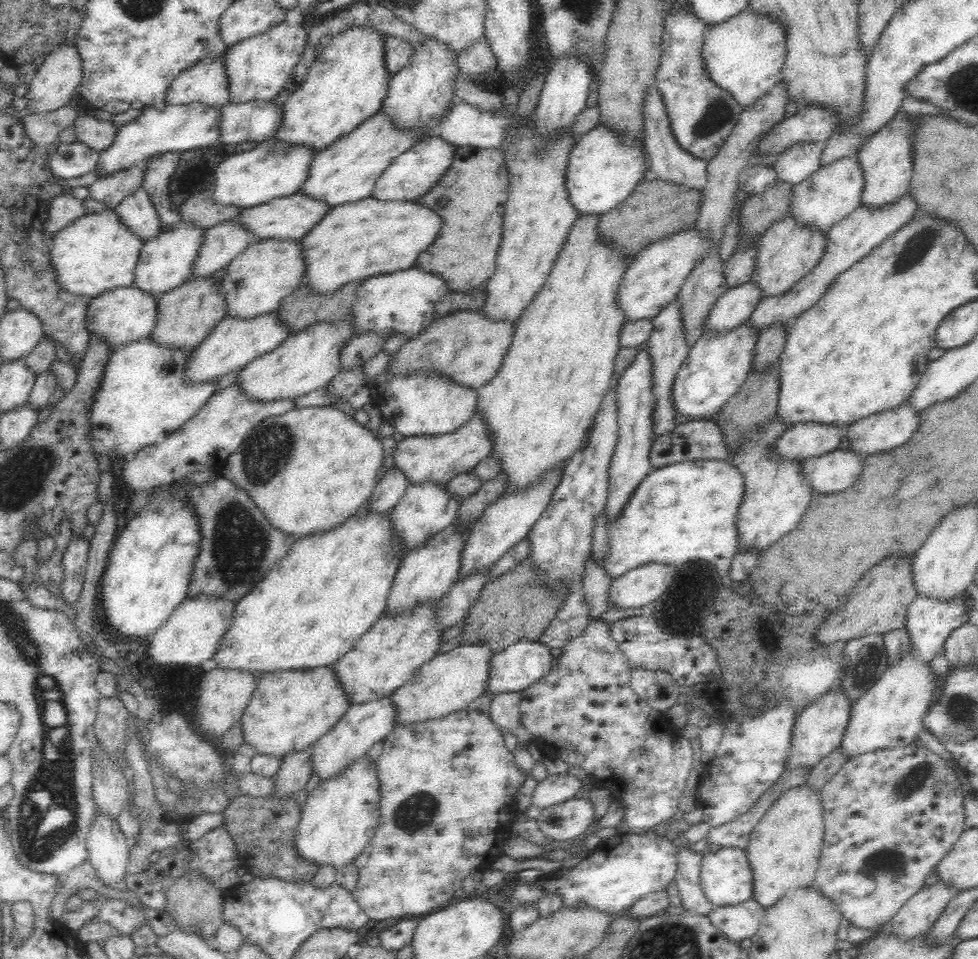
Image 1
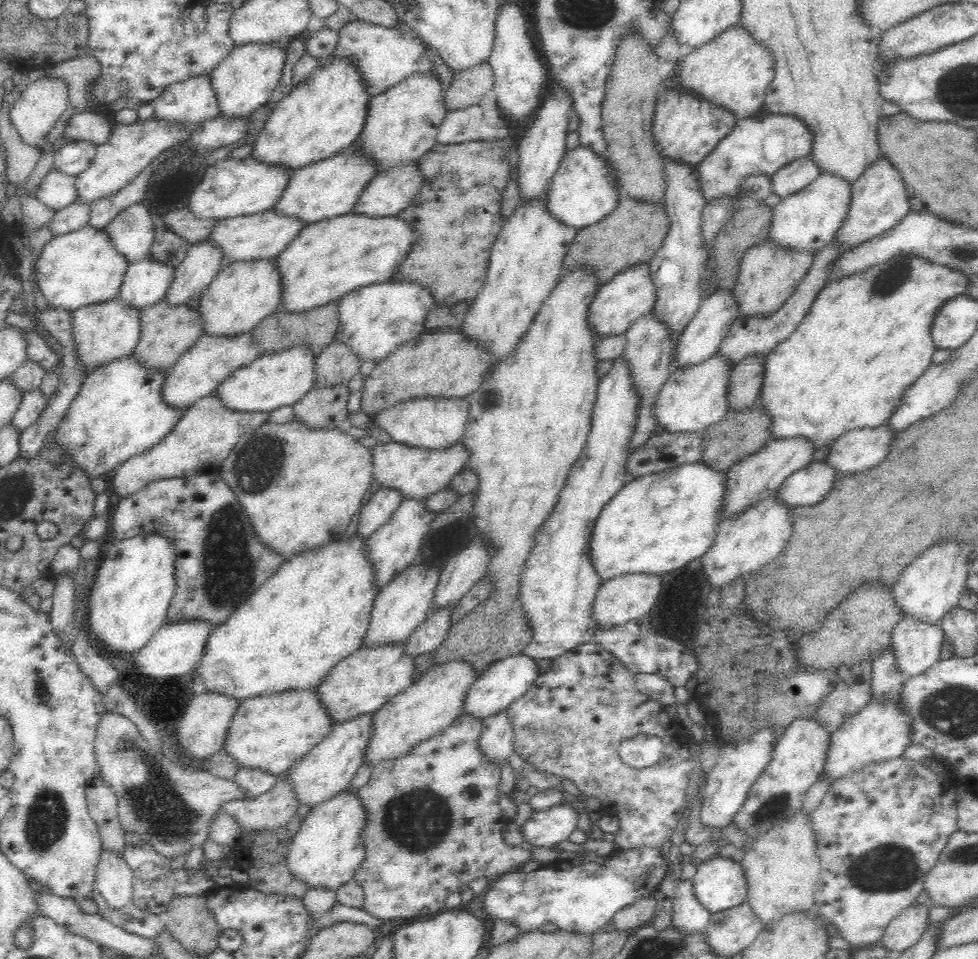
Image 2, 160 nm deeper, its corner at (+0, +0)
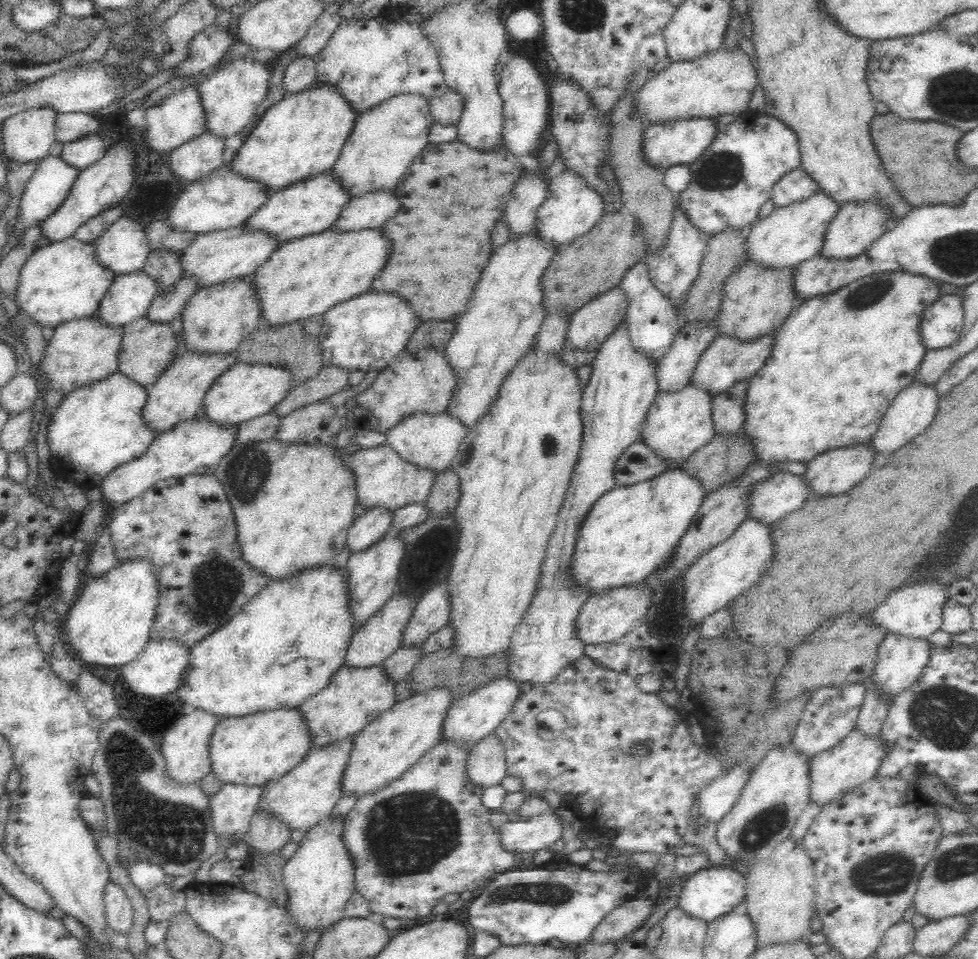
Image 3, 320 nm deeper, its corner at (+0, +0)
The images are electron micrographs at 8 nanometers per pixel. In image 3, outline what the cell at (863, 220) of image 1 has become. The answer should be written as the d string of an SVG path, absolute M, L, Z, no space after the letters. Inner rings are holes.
M776 328L772 332L753 339L740 339L740 337L732 335L718 335L716 340L710 342L710 348L706 348L702 358L698 360L691 380L695 381L700 387L706 387L714 396L720 391L728 390L743 378L753 377L764 366L768 356L772 354L778 330L779 328Z

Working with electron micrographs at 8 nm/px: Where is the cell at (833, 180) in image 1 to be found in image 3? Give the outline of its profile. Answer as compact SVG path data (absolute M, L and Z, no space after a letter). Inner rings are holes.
M820 186L806 200L775 207L770 215L752 224L748 236L750 259L760 262L767 268L786 268L786 266L799 266L804 260L820 255L826 232L832 220L839 214L840 208L841 203Z

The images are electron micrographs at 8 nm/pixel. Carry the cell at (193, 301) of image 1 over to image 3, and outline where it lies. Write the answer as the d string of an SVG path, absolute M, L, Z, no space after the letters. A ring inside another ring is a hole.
M148 315L131 320L124 325L124 338L120 344L118 369L136 381L149 386L156 382L172 364L180 342L184 342L184 333L174 332L170 321L153 321Z

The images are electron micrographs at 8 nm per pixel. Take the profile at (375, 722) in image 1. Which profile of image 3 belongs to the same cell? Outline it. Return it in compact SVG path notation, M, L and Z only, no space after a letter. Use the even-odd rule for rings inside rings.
M355 734L333 741L332 744L312 748L309 754L292 770L266 783L262 800L258 809L266 809L278 813L284 821L288 821L290 830L308 830L323 816L330 815L332 808L343 796L344 772L350 764L355 744Z

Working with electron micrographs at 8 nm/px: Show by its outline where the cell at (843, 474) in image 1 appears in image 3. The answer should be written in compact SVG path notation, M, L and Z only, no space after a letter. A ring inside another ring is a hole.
M785 470L756 486L748 516L772 524L788 513L802 508L811 495L812 485L804 474L794 476Z

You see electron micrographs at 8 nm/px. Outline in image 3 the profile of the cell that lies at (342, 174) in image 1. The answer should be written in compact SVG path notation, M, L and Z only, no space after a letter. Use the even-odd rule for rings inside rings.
M329 169L271 192L268 203L250 216L245 224L276 233L283 243L332 227L352 198L352 194L344 187L339 176Z

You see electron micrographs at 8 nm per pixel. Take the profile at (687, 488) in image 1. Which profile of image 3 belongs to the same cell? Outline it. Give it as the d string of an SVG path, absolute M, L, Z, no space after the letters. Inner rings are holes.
M684 468L672 469L634 484L616 485L612 490L608 490L588 512L580 529L580 538L576 542L572 560L578 583L590 587L592 592L598 592L620 585L644 583L644 580L656 575L656 572L664 570L668 564L672 564L676 550L707 493L702 481Z

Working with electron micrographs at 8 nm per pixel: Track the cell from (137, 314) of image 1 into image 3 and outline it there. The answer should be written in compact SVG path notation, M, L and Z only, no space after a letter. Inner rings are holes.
M96 314L57 324L40 362L40 368L48 380L47 388L66 394L86 383L102 380L116 371L119 368L120 344L123 338L124 325L104 323Z

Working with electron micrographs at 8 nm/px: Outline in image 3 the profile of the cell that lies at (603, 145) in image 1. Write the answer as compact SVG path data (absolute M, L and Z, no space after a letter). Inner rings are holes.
M566 168L562 174L550 180L548 187L548 197L537 212L535 230L546 239L552 239L556 245L586 234L604 216L607 202L603 194L588 183L578 170Z

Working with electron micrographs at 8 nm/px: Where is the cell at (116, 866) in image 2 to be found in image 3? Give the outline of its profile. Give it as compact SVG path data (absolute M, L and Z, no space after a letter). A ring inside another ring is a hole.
M108 881L104 887L105 922L112 930L126 935L133 923L133 905L122 885Z

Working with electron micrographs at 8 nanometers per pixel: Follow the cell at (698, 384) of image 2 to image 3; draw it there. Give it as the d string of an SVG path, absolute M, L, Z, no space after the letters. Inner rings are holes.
M692 380L682 388L672 389L672 391L659 390L654 402L650 405L642 432L640 432L640 440L646 441L650 447L660 451L660 455L668 459L676 459L678 464L672 469L682 468L687 456L702 447L716 434L712 400L712 393Z

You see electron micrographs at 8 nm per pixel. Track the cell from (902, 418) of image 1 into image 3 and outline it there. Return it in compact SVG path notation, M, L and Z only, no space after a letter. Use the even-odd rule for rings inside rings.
M870 442L833 448L806 462L807 468L806 472L804 472L804 477L812 485L812 494L838 494L858 484L870 472L870 468L872 468L878 453L876 447L870 444Z

